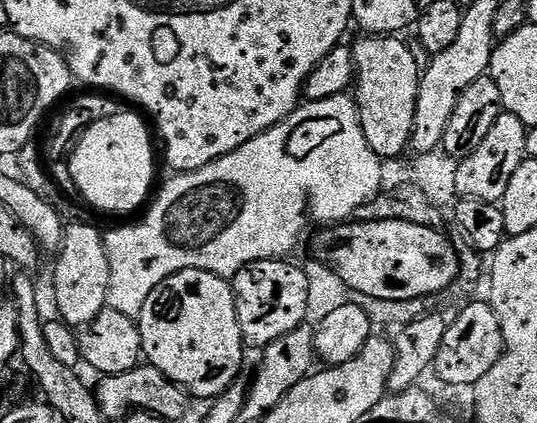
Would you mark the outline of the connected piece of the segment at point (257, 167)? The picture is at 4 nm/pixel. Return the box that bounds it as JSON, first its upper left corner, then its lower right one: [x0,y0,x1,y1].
[104,94,384,319]

